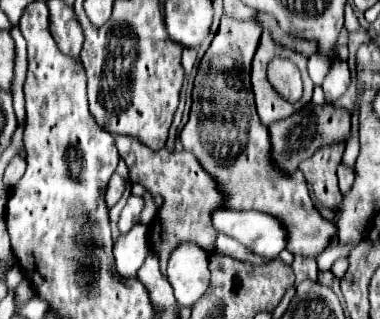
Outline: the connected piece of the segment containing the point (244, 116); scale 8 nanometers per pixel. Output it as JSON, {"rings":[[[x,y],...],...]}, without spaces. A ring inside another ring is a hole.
{"rings":[[[222,17],[218,33],[216,33],[210,49],[206,51],[204,59],[224,57],[224,53],[228,53],[228,57],[232,57],[234,63],[242,61],[242,67],[200,67],[202,85],[196,85],[196,81],[194,81],[190,117],[188,117],[188,123],[184,125],[184,129],[180,133],[180,141],[182,141],[186,151],[190,151],[192,155],[198,157],[204,171],[208,171],[208,175],[214,179],[218,191],[224,197],[224,207],[244,209],[244,211],[254,209],[254,211],[262,211],[262,213],[268,213],[268,215],[276,217],[288,231],[286,249],[290,253],[318,257],[328,247],[328,241],[334,235],[334,225],[330,221],[326,221],[316,211],[316,207],[310,199],[308,183],[306,183],[304,175],[300,173],[300,181],[294,181],[294,175],[286,175],[274,163],[274,159],[270,155],[272,153],[272,141],[270,141],[270,135],[268,135],[268,127],[264,127],[260,123],[258,113],[256,113],[254,93],[252,93],[252,87],[250,87],[250,63],[252,63],[260,33],[262,33],[262,29],[260,29],[258,23],[244,23],[244,21],[234,21],[230,17]]]}

